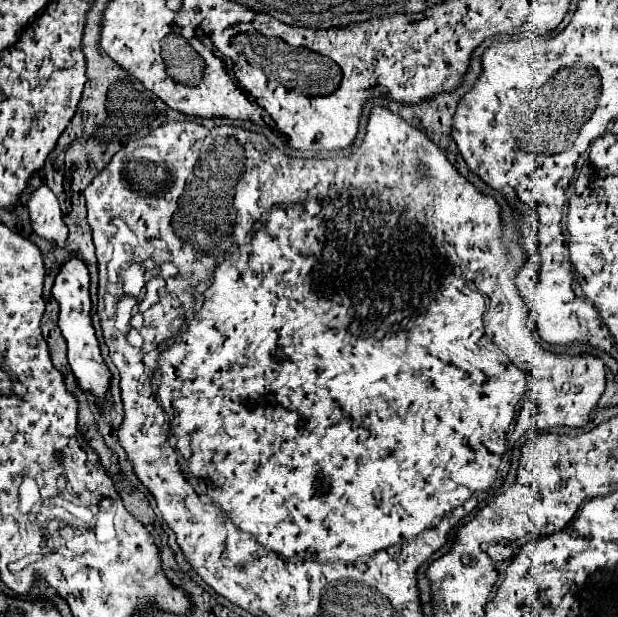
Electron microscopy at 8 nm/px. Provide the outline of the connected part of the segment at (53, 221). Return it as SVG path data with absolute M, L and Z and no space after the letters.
M41 185L29 199L29 219L33 231L57 247L65 247L67 225L61 219L57 197L47 185Z

